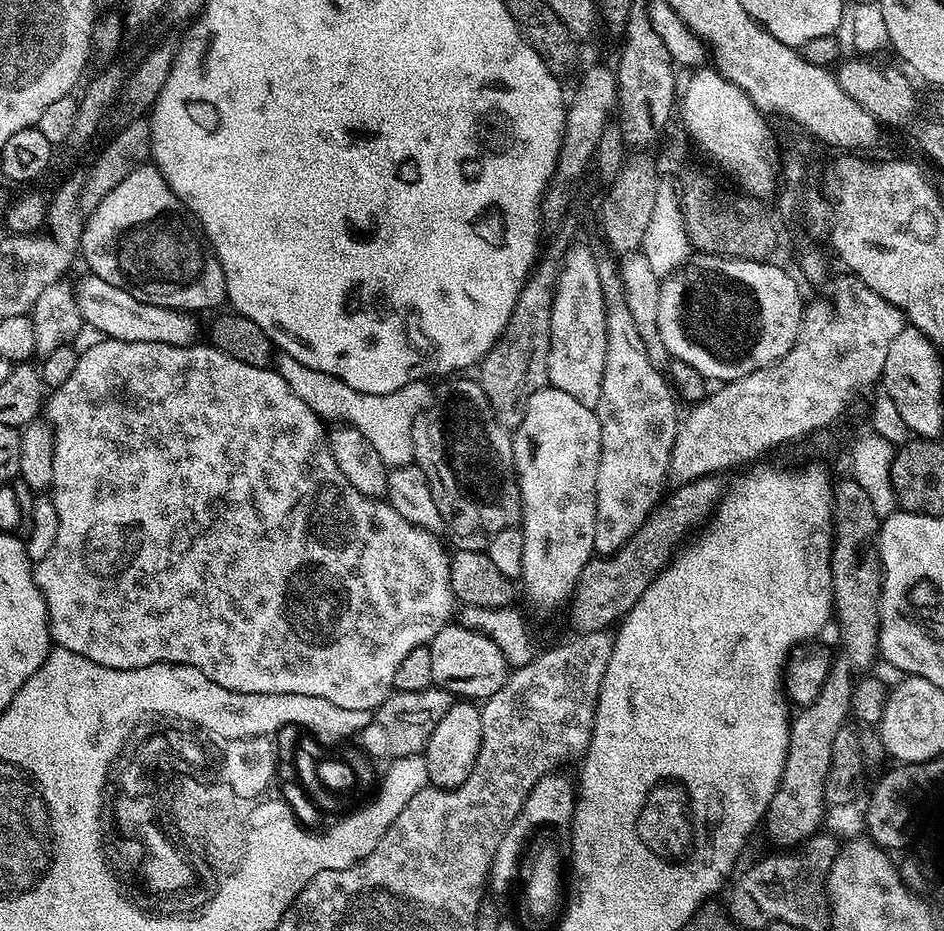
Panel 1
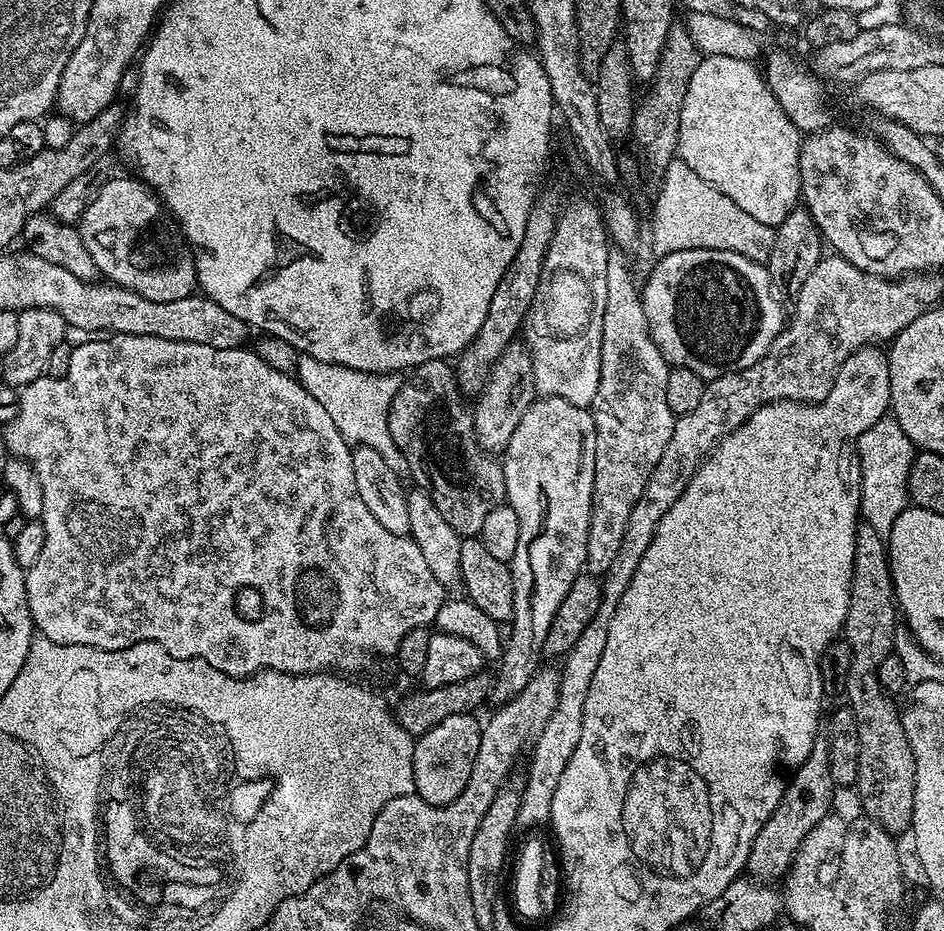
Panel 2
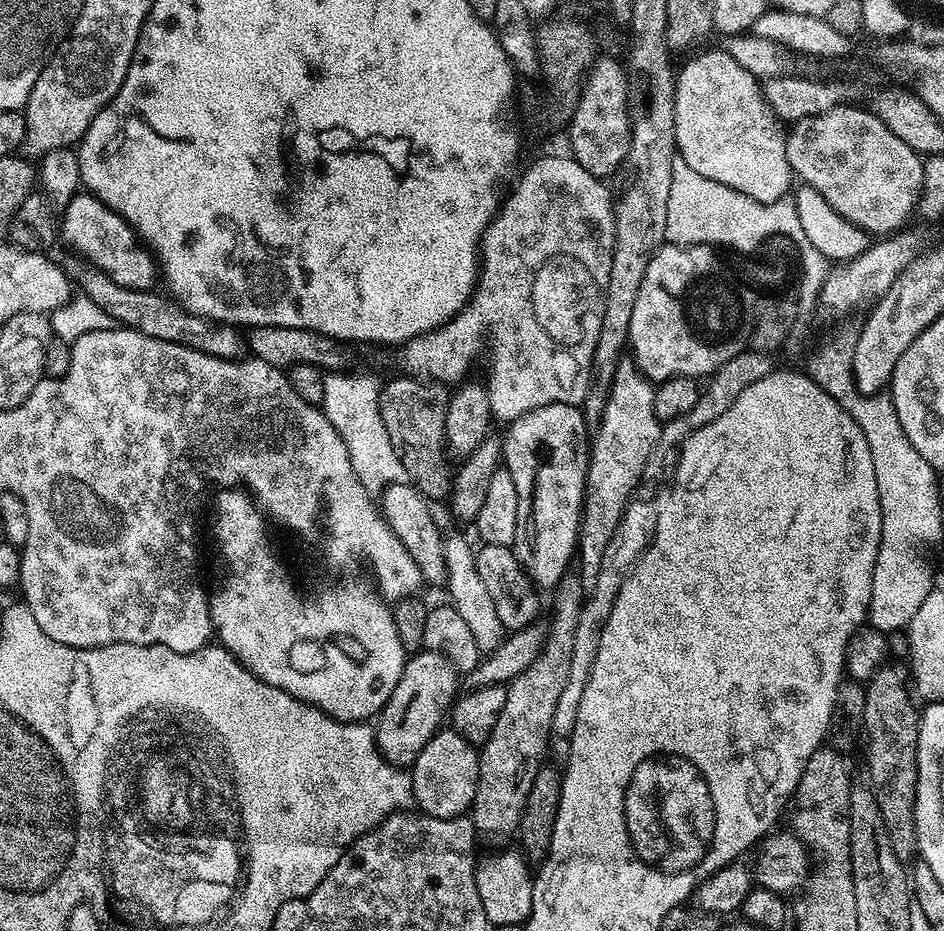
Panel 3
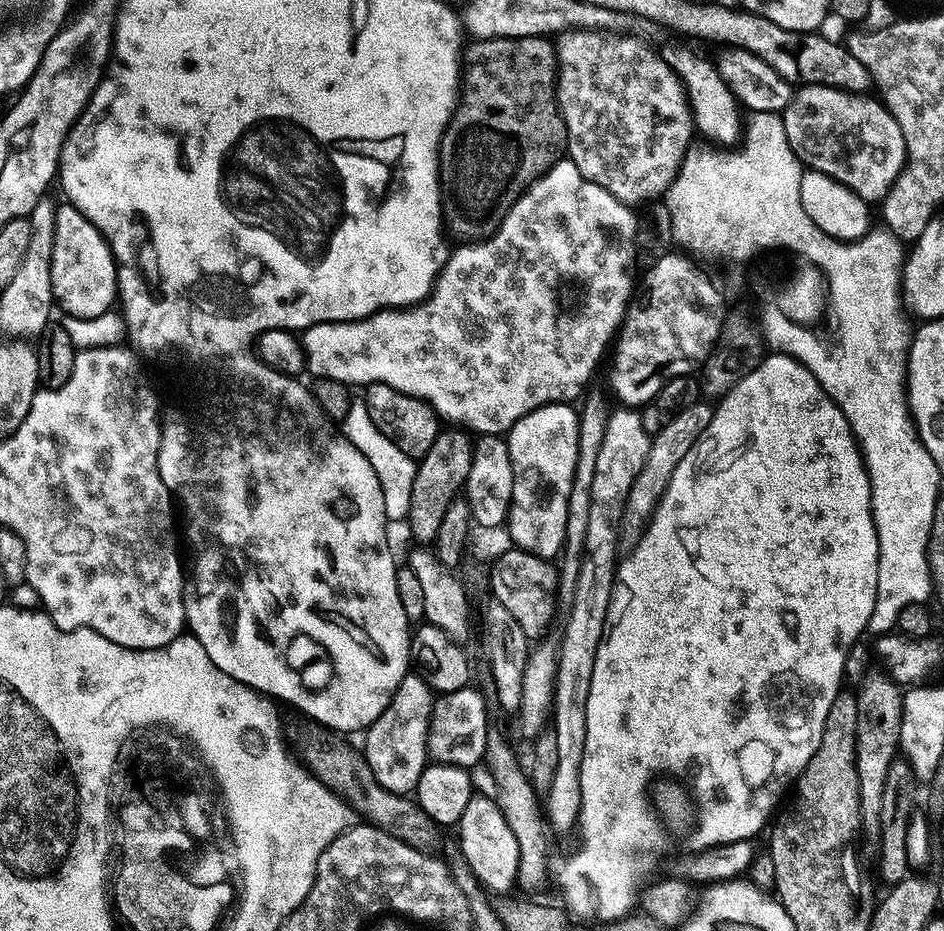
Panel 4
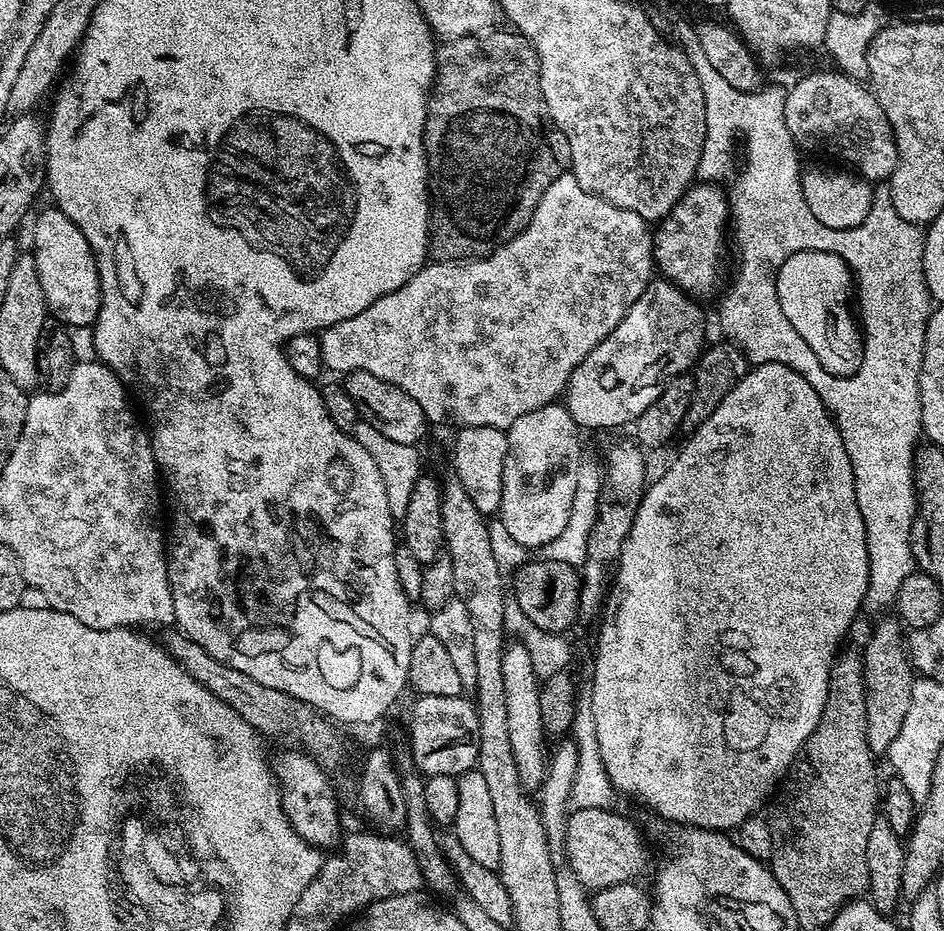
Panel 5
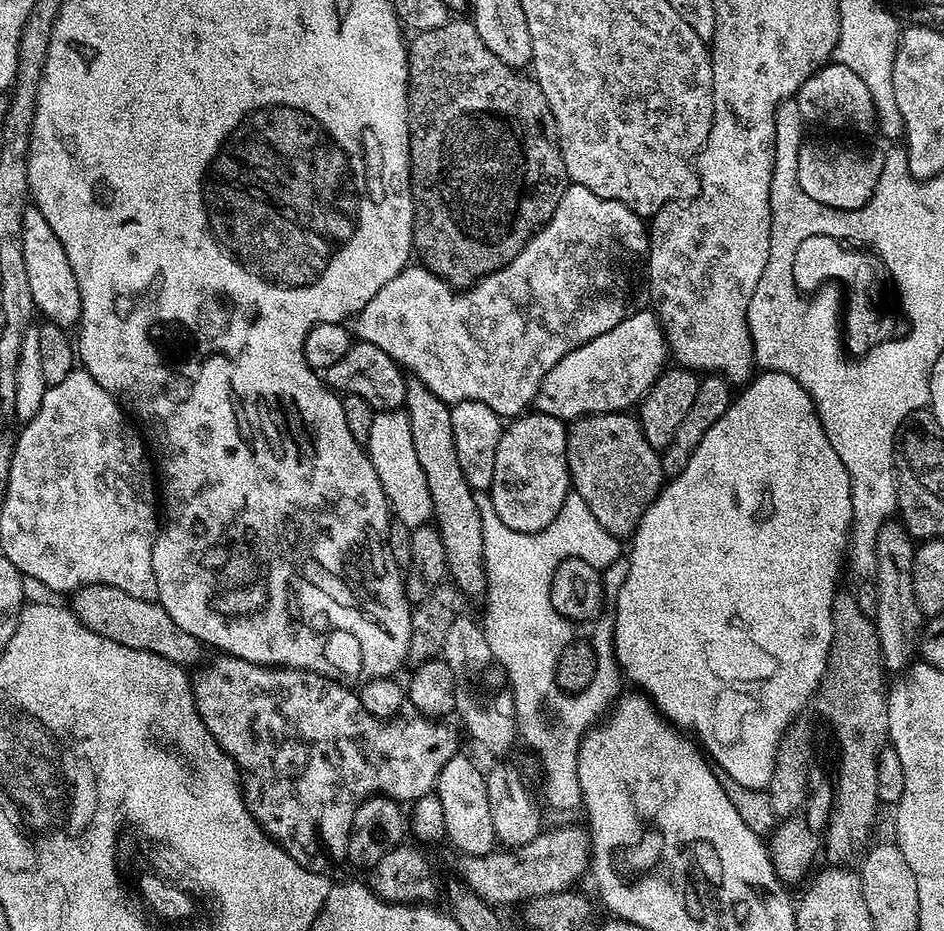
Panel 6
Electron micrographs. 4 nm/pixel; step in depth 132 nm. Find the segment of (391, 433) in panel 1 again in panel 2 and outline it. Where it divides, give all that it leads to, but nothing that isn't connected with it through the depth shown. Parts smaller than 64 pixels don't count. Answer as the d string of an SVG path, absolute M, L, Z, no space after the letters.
M301 355L295 375L301 386L319 402L322 410L330 414L334 426L349 445L377 452L388 463L388 467L397 473L408 472L406 458L398 450L388 425L388 411L402 383L399 375L359 372L341 364L333 364L331 360L315 360L313 356L305 355Z

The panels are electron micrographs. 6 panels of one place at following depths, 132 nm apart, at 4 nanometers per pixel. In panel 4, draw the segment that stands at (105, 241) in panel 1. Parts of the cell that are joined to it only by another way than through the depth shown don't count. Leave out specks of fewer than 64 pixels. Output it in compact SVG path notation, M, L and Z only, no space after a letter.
M64 202L54 218L53 257L50 260L52 299L64 316L88 319L109 311L117 303L116 260L104 236L76 207Z

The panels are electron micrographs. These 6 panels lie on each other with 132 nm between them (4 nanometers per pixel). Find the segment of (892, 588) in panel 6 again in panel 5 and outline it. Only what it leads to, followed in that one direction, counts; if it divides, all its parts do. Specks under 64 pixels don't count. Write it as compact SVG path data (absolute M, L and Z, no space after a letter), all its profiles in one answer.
M880 618L875 621L872 633L870 634L870 642L866 642L866 646L862 649L862 655L864 657L864 681L866 682L866 740L870 742L870 750L873 754L887 753L890 742L894 742L894 738L898 738L898 730L902 730L902 721L906 719L907 712L910 711L910 694L912 688L917 682L917 677L914 675L914 669L912 661L909 659L908 646L906 643L906 632L902 627L899 619L893 618L893 620L884 620L888 618Z

